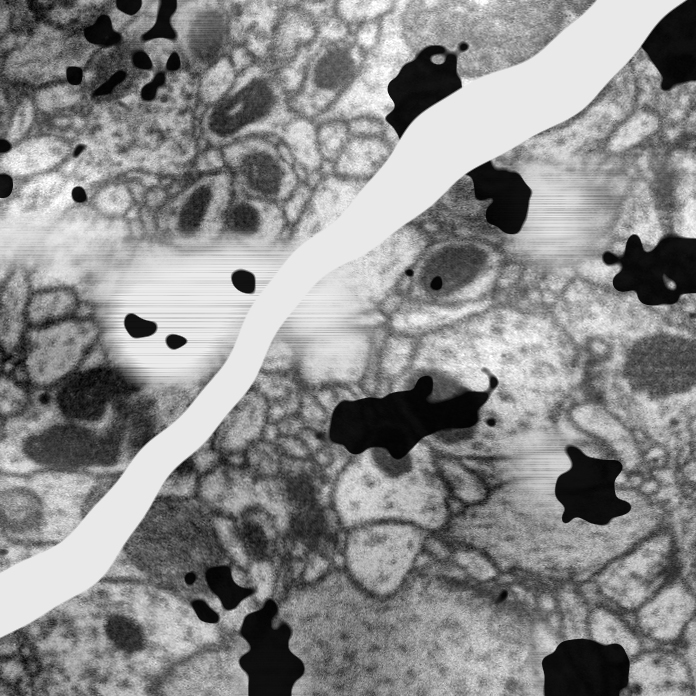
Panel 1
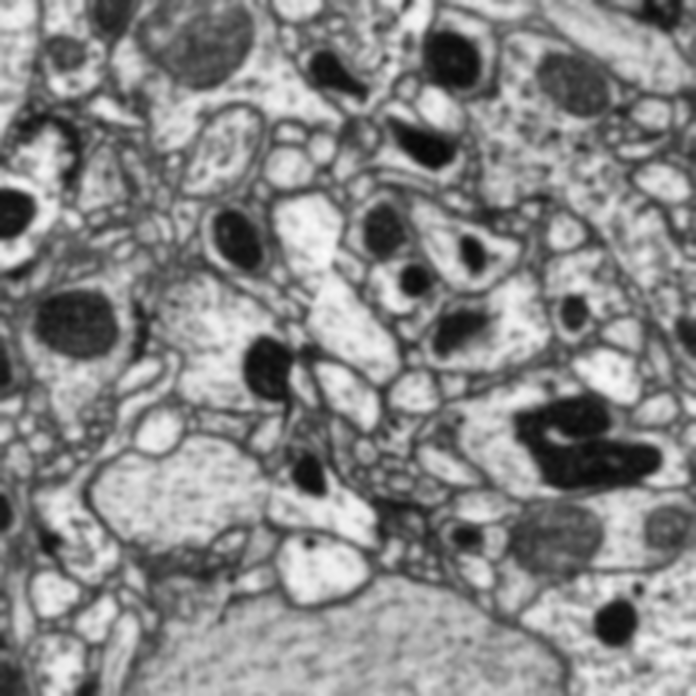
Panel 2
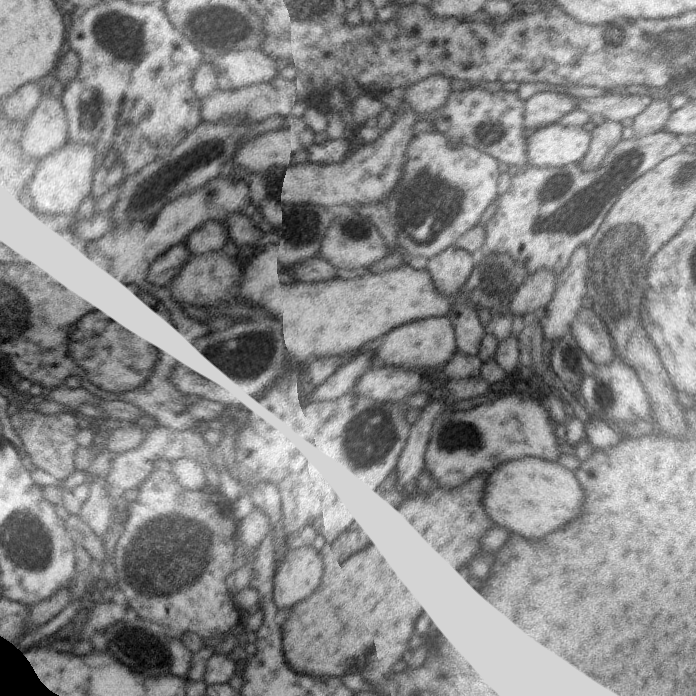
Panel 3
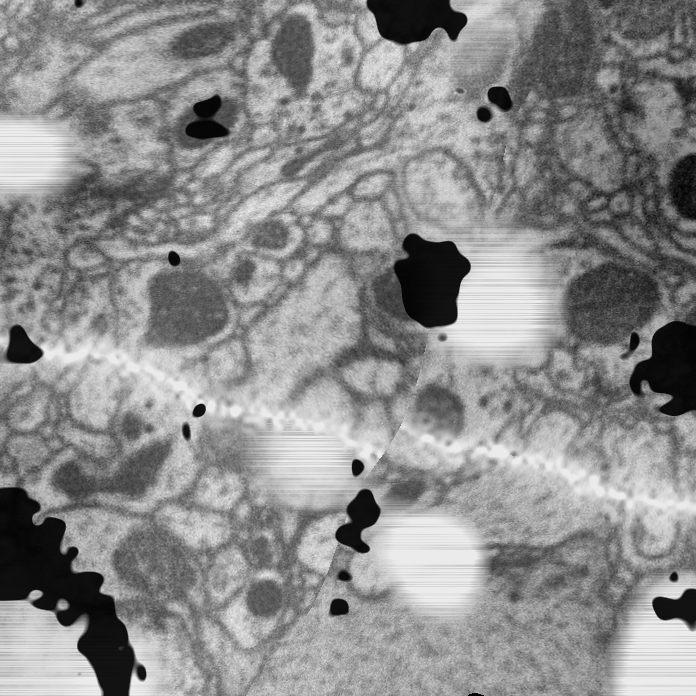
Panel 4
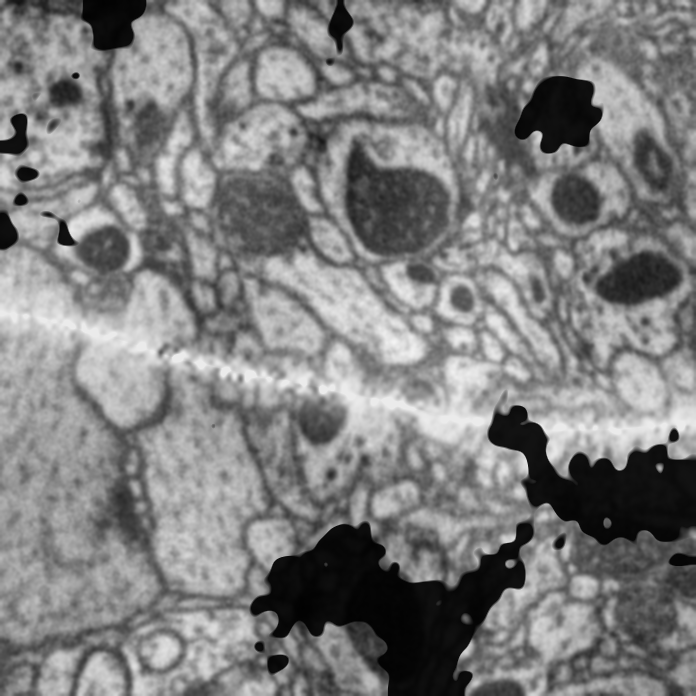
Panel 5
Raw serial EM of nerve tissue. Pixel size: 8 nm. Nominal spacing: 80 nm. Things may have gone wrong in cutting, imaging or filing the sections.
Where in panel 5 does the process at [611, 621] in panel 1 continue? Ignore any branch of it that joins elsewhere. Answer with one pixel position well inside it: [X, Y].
[53, 679]

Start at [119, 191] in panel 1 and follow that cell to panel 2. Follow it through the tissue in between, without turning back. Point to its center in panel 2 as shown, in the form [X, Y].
[563, 234]

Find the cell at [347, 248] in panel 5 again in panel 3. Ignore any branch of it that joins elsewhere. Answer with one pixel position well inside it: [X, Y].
[452, 269]

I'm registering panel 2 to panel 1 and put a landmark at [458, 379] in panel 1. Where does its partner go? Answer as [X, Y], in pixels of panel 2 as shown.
[244, 337]

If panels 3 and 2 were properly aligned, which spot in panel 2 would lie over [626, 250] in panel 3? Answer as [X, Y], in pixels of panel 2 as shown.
[578, 542]

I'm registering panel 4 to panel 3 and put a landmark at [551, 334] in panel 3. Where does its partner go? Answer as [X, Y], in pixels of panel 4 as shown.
[253, 522]

